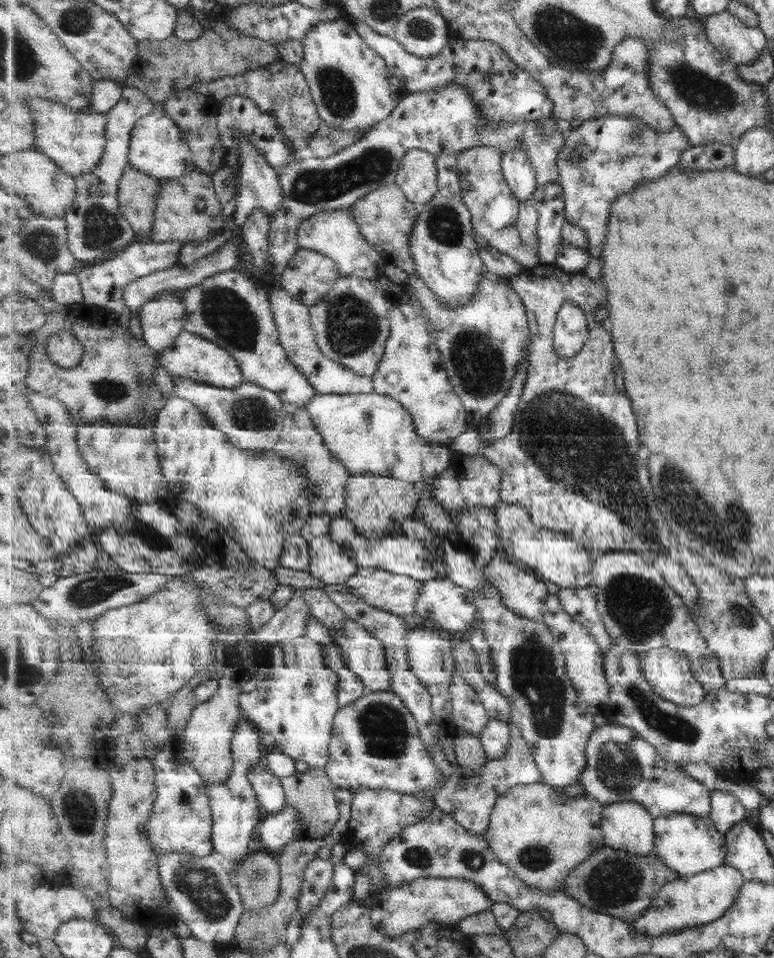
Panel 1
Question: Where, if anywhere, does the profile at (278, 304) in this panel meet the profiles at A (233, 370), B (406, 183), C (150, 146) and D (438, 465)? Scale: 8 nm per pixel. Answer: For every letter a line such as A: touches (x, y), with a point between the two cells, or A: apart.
A: apart
B: apart
C: apart
D: touches (345, 393)

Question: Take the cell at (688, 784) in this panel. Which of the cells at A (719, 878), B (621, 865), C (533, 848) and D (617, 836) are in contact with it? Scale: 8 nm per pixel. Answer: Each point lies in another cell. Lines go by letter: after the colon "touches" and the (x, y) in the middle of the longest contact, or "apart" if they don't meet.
A: apart
B: apart
C: touches (596, 799)
D: touches (634, 801)

